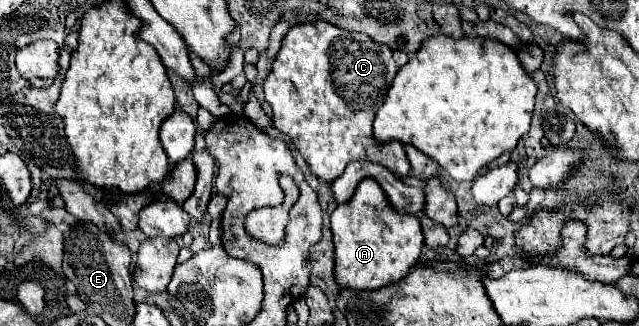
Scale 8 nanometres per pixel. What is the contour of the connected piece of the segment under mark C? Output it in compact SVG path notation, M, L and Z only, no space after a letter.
M328 22L296 24L282 40L282 48L272 64L272 72L264 80L264 94L266 102L272 106L274 126L292 140L294 148L302 154L308 168L320 182L330 184L354 160L382 164L384 168L392 170L398 178L406 178L410 174L410 162L404 154L404 146L400 142L378 146L372 136L374 114L382 106L396 72L398 64L394 62L392 50L388 46L376 44L370 38L354 40L348 32Z

